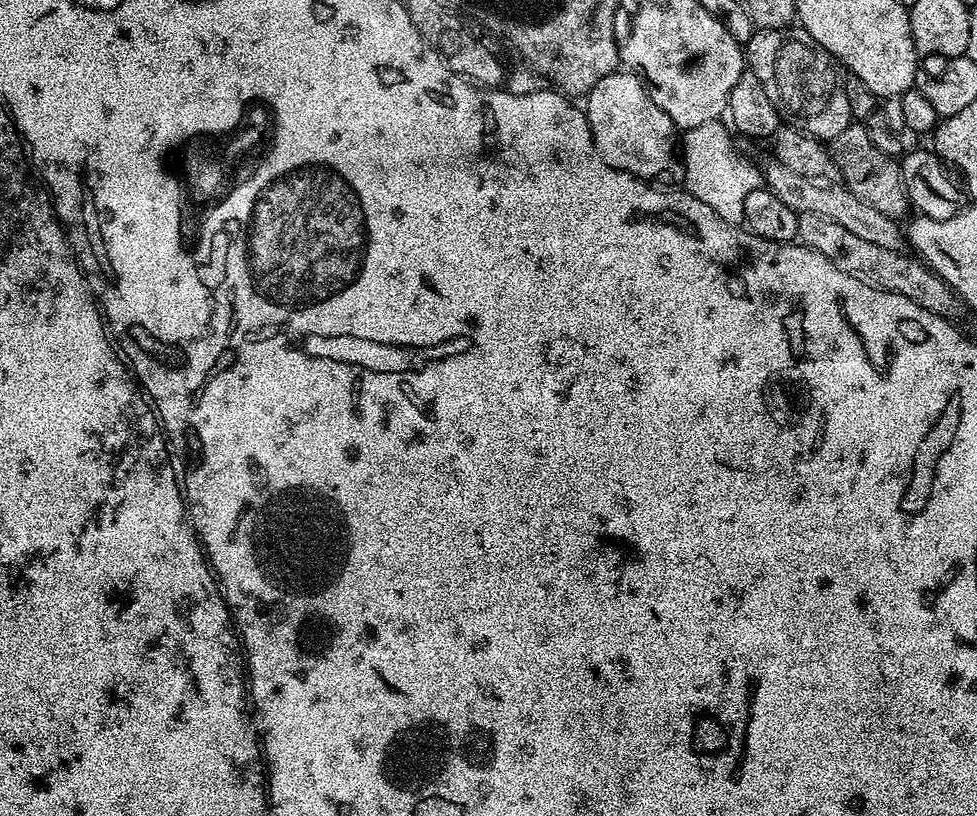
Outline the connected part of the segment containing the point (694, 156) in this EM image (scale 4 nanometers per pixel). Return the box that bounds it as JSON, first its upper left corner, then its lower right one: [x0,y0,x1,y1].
[682,120,762,226]

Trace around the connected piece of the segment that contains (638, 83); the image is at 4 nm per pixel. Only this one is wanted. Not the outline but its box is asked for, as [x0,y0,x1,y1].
[586,70,674,176]

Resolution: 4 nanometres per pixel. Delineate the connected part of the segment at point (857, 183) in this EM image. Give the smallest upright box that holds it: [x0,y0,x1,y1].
[830,122,910,218]

